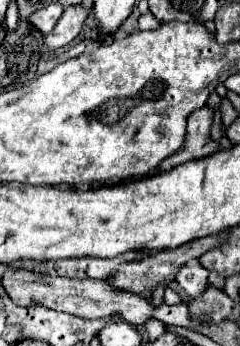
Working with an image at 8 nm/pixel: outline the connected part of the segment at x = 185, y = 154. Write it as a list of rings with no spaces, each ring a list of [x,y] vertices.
[[[203,105],[193,115],[189,115],[185,145],[181,147],[181,151],[171,155],[171,159],[165,159],[159,165],[159,171],[167,171],[167,169],[173,169],[175,165],[195,161],[195,159],[203,159],[207,155],[221,151],[221,145],[211,139],[213,119],[215,119],[215,109],[209,107],[209,105]]]

